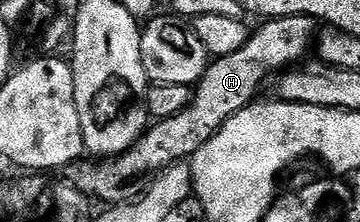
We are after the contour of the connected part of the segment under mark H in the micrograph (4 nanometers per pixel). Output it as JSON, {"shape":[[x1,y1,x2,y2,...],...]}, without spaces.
{"shape":[[281,16,265,19,263,23,264,25,257,32,255,29,249,35,246,46,242,46,242,50,237,50,235,54,217,56,209,63,203,78,194,85,192,102,187,104,182,111,165,120,155,121,142,136,137,138,137,142,132,148,128,148,120,155,88,162,92,164,81,163,75,169,75,171,77,170,76,177,74,177,76,187,96,202,108,200,109,205,118,205,121,202,131,201,145,187,146,182,151,181,165,168,187,161,198,149,206,146,206,142,210,142,210,138,214,138,216,131,230,117,238,114,243,108,247,108,259,97,256,95,259,94,260,87,267,82,268,76,275,77,277,74,299,65,307,57,304,55,310,52,310,41,318,31,317,21,313,20,311,16]]}

